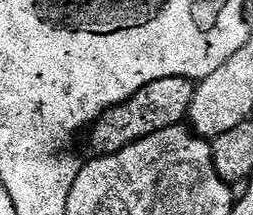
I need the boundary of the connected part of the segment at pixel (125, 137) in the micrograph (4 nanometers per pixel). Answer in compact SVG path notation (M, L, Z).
M167 76L163 80L155 80L139 88L135 96L131 96L126 102L120 102L118 106L113 106L93 123L88 131L89 142L93 145L92 153L97 156L114 154L124 146L130 146L133 142L151 136L151 132L163 132L163 128L182 125L191 108L194 89L194 83L190 79L179 76Z

